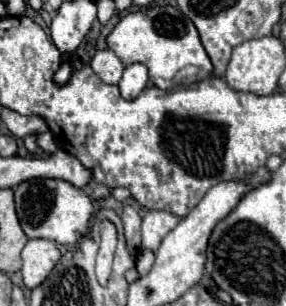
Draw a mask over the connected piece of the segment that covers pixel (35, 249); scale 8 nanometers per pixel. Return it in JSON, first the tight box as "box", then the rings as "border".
{"box":[21,240,61,288],"border":[[[27,240],[25,248],[21,250],[21,260],[23,260],[23,282],[27,288],[37,288],[49,272],[55,268],[59,262],[61,252],[55,242],[51,240]]]}

